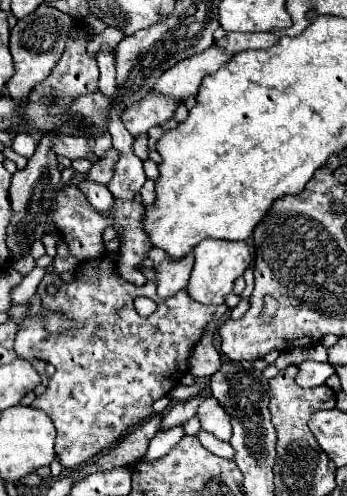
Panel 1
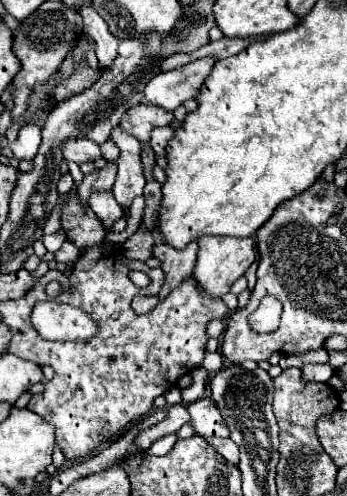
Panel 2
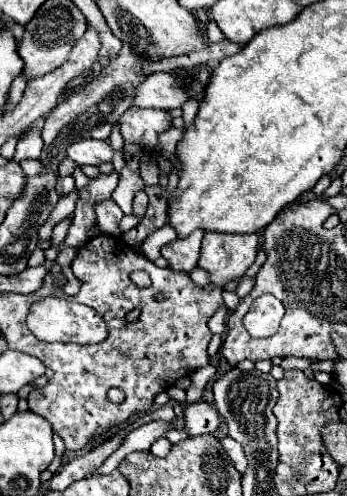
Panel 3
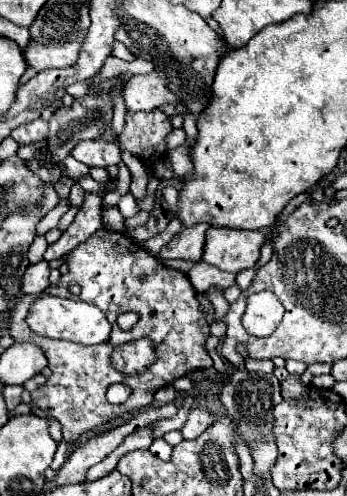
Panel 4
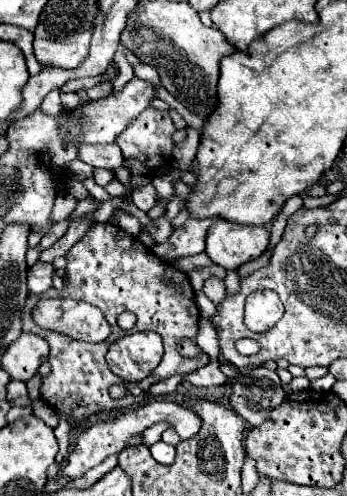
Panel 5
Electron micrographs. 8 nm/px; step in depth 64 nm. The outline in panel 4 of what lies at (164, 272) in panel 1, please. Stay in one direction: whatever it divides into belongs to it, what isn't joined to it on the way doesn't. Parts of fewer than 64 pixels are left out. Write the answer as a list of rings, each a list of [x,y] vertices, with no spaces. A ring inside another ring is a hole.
[[[194,224],[192,228],[184,228],[180,234],[176,234],[162,250],[158,252],[160,260],[170,258],[184,258],[184,260],[200,260],[204,252],[204,232],[210,228],[210,224]]]

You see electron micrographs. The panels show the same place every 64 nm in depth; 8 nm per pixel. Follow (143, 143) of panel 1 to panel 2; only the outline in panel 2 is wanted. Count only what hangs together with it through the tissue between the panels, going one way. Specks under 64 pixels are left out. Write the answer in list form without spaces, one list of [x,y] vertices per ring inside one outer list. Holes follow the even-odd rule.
[[[142,144],[141,148],[141,160],[145,178],[146,180],[154,180],[152,170],[156,166],[155,153],[148,144]]]

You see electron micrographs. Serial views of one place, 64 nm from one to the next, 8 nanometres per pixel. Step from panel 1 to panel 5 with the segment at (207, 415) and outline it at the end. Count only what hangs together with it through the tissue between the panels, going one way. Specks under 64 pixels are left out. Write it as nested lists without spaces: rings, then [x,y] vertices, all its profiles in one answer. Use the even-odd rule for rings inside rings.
[[[148,400],[146,404],[142,404],[136,410],[118,414],[116,418],[110,418],[110,420],[96,422],[92,426],[88,426],[86,430],[82,430],[78,440],[76,440],[74,450],[68,456],[68,464],[64,468],[64,474],[70,476],[70,478],[82,478],[90,468],[98,466],[108,456],[120,454],[128,446],[128,440],[132,436],[142,434],[146,428],[150,428],[150,426],[154,426],[158,422],[168,422],[178,432],[180,438],[192,438],[200,430],[200,424],[202,424],[200,418],[192,410],[188,410],[188,408],[184,408],[184,406],[180,406],[180,404],[172,402],[172,400]]]

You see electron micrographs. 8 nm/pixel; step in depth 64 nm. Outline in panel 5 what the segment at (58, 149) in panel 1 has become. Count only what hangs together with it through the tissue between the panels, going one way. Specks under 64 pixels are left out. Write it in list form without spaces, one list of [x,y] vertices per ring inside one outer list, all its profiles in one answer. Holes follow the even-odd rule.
[[[86,144],[80,146],[78,158],[94,168],[106,168],[106,170],[116,170],[124,166],[122,152],[116,144]]]

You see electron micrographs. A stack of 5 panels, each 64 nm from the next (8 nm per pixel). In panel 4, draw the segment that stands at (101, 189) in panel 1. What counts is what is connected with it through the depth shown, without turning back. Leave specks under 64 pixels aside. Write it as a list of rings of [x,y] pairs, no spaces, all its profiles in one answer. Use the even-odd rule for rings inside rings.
[[[106,208],[102,212],[102,224],[110,230],[116,230],[116,232],[124,232],[124,218],[120,216],[118,208]]]

